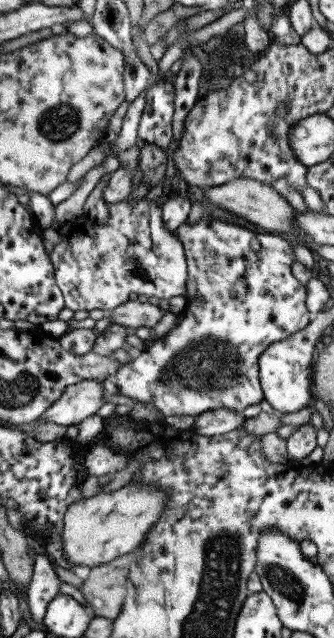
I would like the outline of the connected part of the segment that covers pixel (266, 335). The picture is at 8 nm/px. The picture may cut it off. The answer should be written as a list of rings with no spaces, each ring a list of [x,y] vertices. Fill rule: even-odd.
[[[203,216],[197,222],[185,222],[177,229],[178,239],[184,246],[184,252],[187,261],[187,284],[185,284],[185,297],[187,298],[185,310],[177,317],[175,327],[165,336],[152,340],[151,346],[147,350],[137,354],[128,363],[121,364],[116,372],[111,376],[115,386],[119,388],[118,394],[127,396],[137,402],[153,402],[155,407],[165,415],[190,415],[196,417],[203,412],[216,410],[217,408],[227,408],[232,412],[242,413],[245,408],[252,404],[260,404],[264,399],[264,392],[259,380],[259,355],[269,347],[269,344],[285,340],[291,334],[305,328],[309,324],[311,314],[306,306],[306,288],[291,273],[291,264],[295,262],[295,251],[293,251],[293,242],[291,238],[277,235],[274,233],[255,233],[243,226],[231,224],[222,220],[216,220],[213,216]],[[251,240],[257,240],[261,245],[260,250],[251,248]]]

